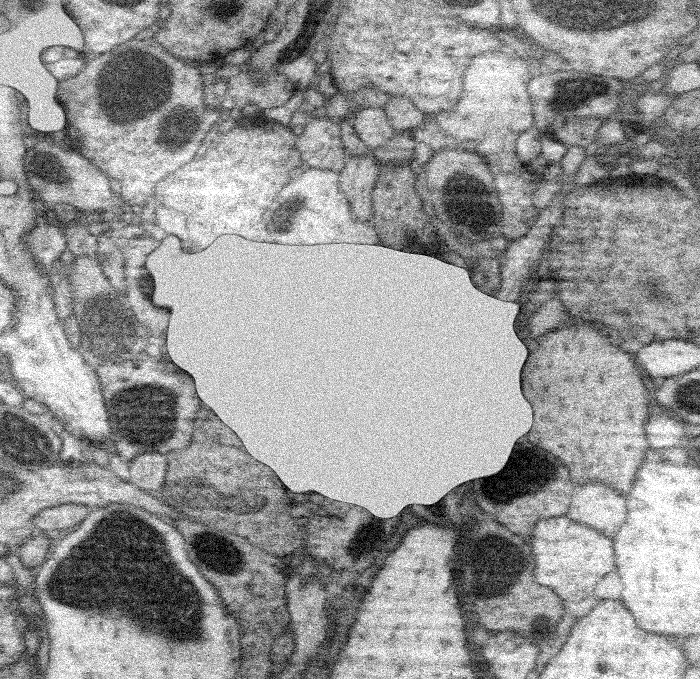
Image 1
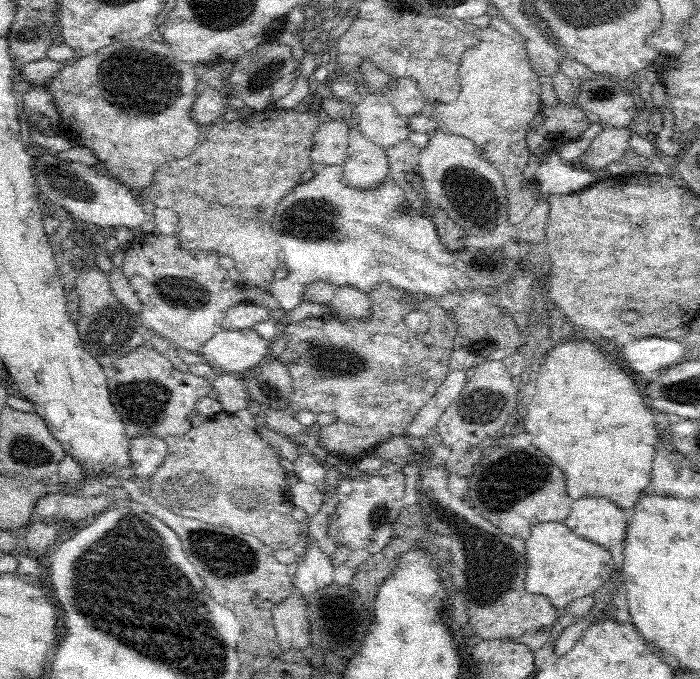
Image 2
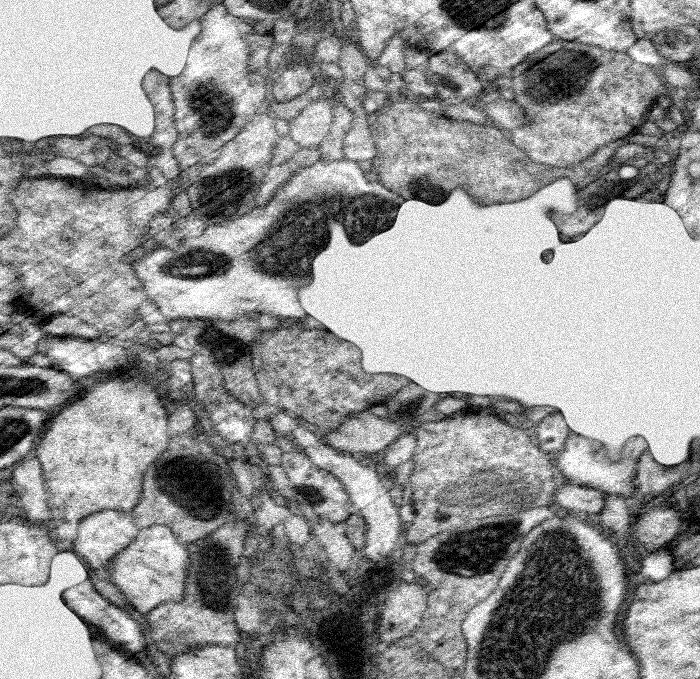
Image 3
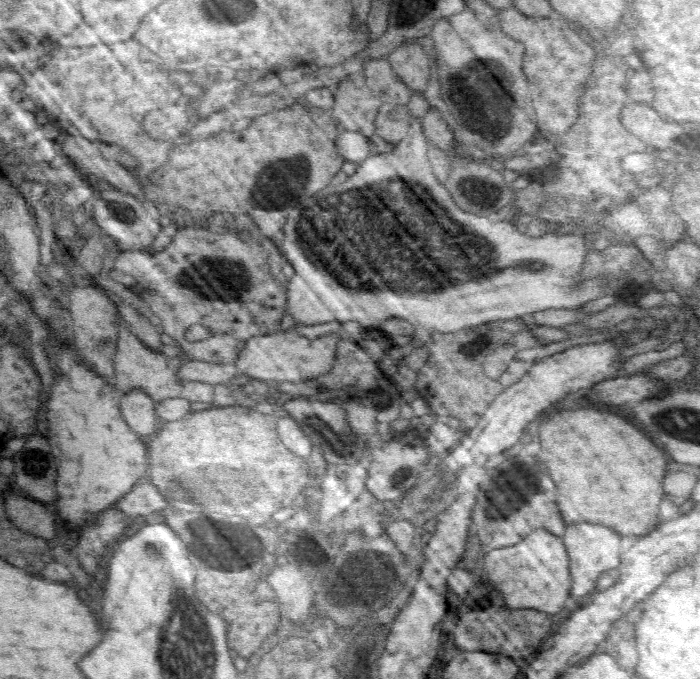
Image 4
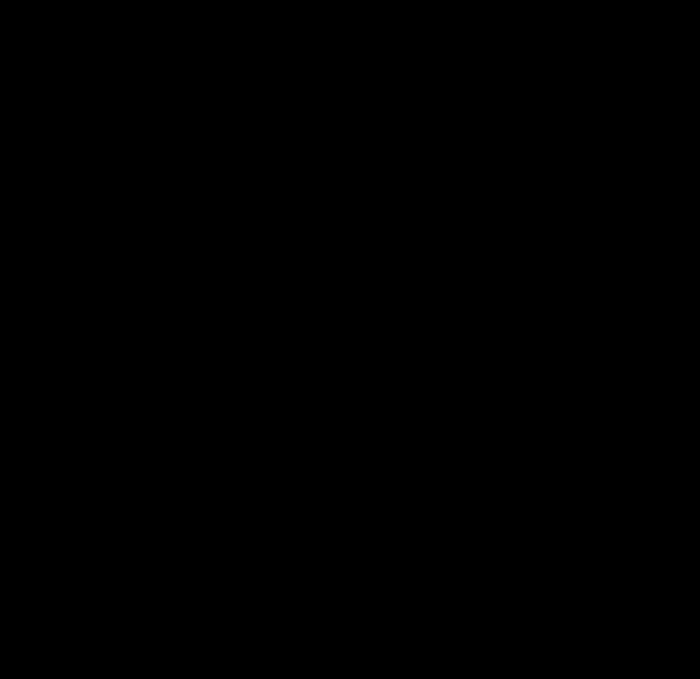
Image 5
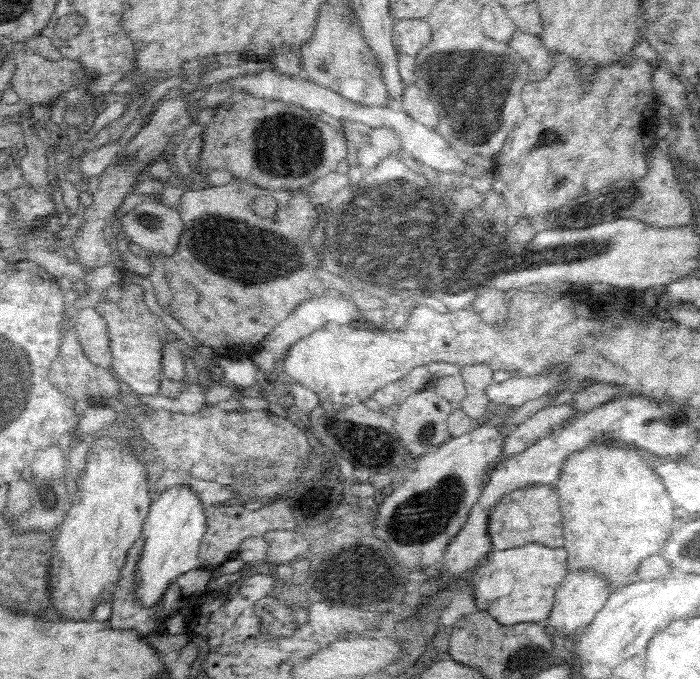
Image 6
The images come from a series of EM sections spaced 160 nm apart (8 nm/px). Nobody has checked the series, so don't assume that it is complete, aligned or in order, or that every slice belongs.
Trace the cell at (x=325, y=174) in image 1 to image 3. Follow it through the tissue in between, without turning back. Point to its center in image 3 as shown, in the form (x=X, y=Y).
(x=244, y=268)

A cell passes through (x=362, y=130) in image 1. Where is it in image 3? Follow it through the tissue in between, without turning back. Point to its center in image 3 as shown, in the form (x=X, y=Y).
(x=308, y=129)

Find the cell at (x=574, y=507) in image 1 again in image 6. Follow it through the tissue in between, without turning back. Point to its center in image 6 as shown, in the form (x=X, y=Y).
(x=578, y=597)

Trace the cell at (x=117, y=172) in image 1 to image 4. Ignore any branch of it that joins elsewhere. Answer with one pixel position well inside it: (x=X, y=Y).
(x=101, y=93)

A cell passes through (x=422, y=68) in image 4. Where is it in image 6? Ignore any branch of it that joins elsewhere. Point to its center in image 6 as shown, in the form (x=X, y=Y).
(x=408, y=37)

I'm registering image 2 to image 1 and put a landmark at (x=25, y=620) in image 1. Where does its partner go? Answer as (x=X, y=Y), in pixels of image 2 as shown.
(x=25, y=620)

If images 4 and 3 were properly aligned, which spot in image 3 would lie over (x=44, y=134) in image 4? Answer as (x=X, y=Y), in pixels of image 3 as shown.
(x=655, y=134)

